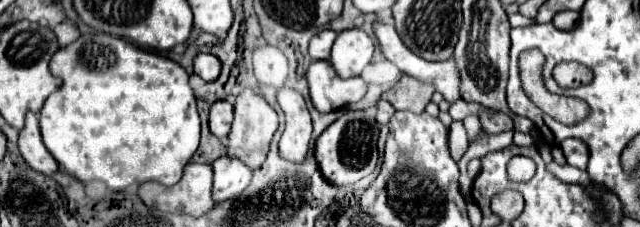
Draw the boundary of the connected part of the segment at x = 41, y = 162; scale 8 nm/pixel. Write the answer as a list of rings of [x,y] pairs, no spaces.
[[[29,111],[29,115],[25,117],[25,127],[19,131],[19,151],[23,155],[23,159],[37,171],[51,175],[59,169],[57,161],[53,159],[53,155],[47,151],[47,147],[41,141],[41,133],[39,133],[39,121],[37,115]]]

